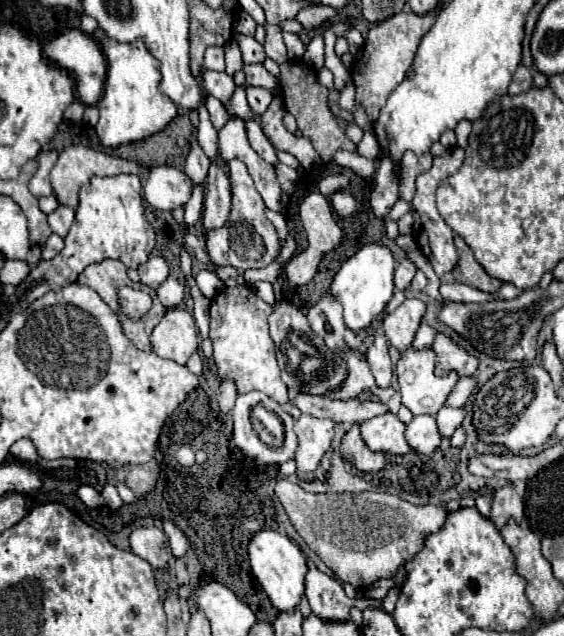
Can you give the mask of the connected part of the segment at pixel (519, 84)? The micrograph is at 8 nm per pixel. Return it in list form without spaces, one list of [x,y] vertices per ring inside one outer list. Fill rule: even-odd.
[[[520,65],[512,75],[512,81],[510,81],[510,87],[508,87],[508,95],[510,97],[520,95],[520,93],[528,91],[530,87],[532,87],[532,75],[524,65]]]

